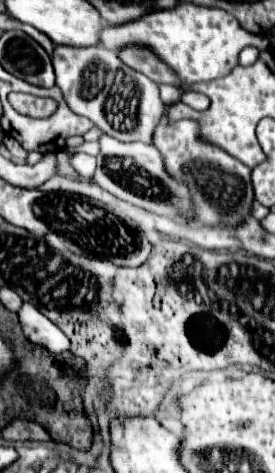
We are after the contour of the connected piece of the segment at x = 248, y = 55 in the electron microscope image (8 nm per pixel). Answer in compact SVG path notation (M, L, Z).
M253 45L253 47L245 47L243 51L241 51L241 55L239 55L239 63L241 65L253 65L255 61L257 61L257 57L259 57L259 49Z

